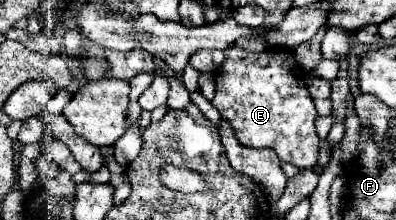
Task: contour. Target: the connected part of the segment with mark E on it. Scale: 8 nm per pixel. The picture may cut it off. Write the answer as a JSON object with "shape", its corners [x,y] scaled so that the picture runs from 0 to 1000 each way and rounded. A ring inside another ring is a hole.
{"shape":[[[682,209],[659,245],[619,236],[609,218],[573,218],[568,282],[543,327],[543,445],[533,473],[553,500],[558,536],[578,555],[593,627],[629,673],[689,673],[715,736],[735,736],[755,764],[790,764],[806,718],[806,618],[795,600],[801,500],[780,436],[770,336],[735,236]]]}

